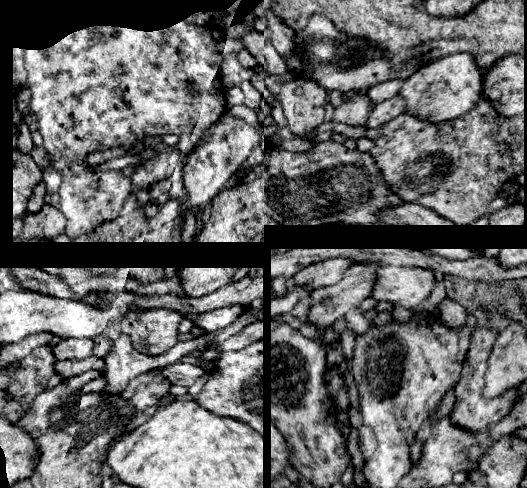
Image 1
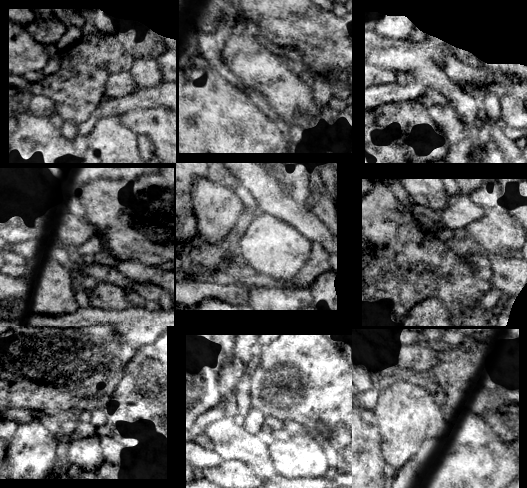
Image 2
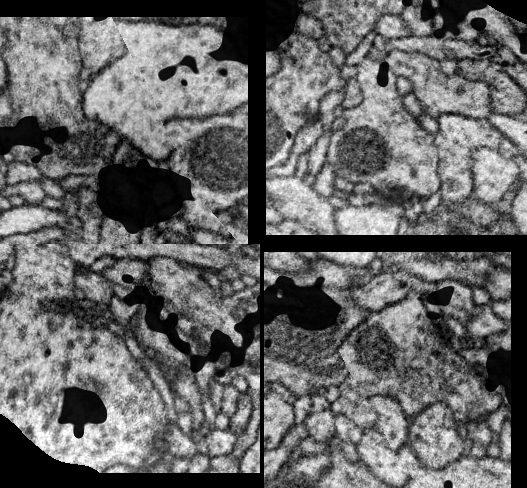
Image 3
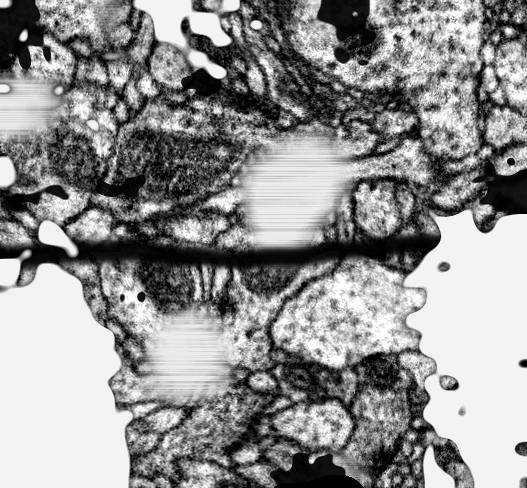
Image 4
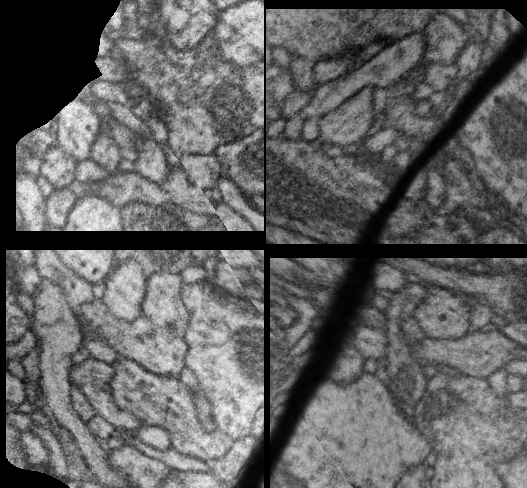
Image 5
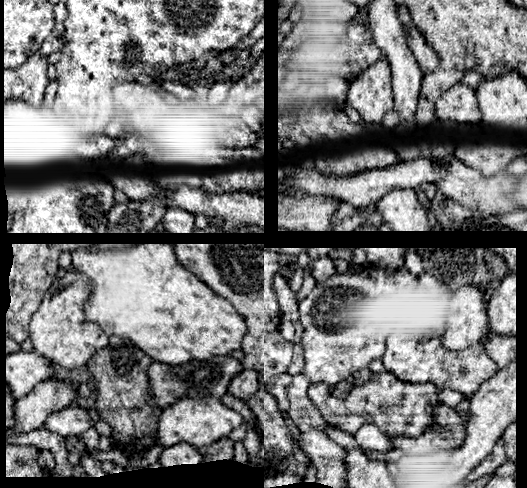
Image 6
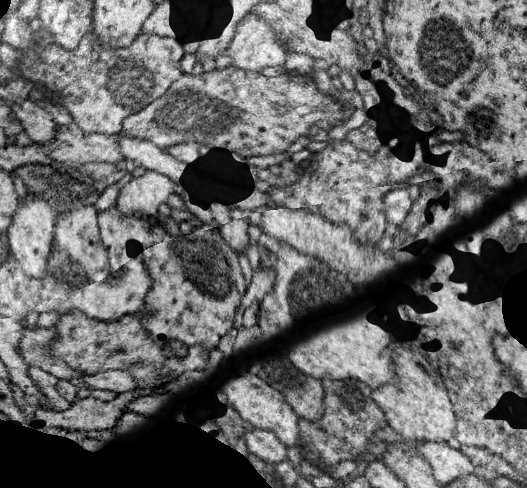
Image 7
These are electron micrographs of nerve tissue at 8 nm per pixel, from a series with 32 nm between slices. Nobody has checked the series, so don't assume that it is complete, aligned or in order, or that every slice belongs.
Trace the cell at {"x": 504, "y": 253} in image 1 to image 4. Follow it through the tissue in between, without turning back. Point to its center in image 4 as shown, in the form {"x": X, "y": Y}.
{"x": 10, "y": 236}

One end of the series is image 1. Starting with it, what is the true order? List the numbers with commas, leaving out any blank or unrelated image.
1, 2, 3, 4, 5, 6, 7

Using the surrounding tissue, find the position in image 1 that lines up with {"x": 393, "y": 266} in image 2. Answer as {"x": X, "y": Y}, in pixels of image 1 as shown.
{"x": 474, "y": 151}

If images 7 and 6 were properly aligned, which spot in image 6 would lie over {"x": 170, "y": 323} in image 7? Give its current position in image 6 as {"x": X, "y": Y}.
{"x": 354, "y": 370}

